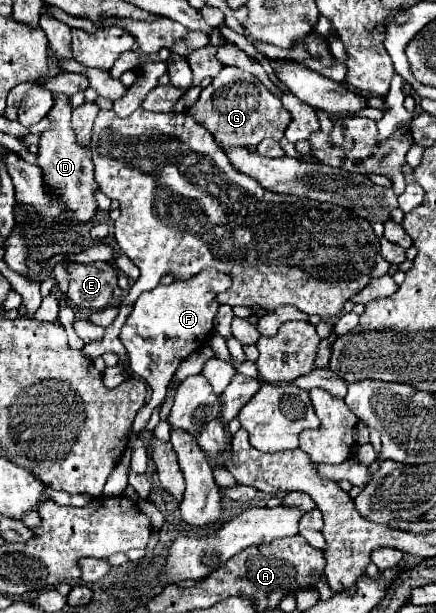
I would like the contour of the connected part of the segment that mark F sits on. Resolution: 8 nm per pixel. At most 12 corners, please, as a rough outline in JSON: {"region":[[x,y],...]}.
{"region":[[220,271],[140,295],[120,341],[152,389],[140,433],[230,287]]}

